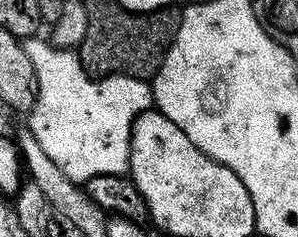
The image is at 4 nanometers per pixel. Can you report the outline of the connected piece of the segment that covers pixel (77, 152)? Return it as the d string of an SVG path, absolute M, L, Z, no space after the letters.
M44 36L26 37L22 40L21 46L23 51L27 51L27 59L31 59L31 63L35 67L35 79L37 80L37 98L32 109L27 114L27 128L35 135L35 139L39 139L39 147L43 147L43 151L51 158L51 163L55 163L55 167L59 167L59 171L63 171L63 175L67 175L70 179L78 183L84 183L98 177L99 175L125 175L129 171L129 144L131 143L131 131L135 119L141 113L148 113L154 108L153 91L148 81L140 81L134 77L124 77L118 73L114 73L112 77L96 77L83 67L80 52L73 49L57 49L51 45Z

